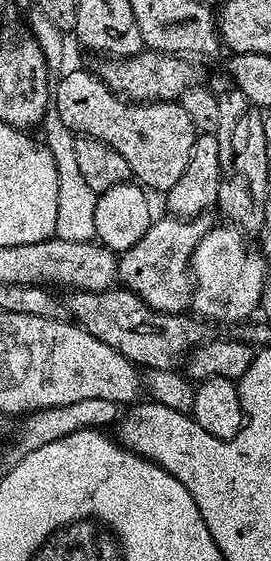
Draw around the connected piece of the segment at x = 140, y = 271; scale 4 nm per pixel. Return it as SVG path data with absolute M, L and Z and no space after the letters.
M204 213L188 220L174 217L156 218L149 225L145 237L141 237L137 245L118 256L118 282L155 311L166 315L186 312L191 306L193 290L191 258L197 245L213 226L213 220L209 216L210 214Z

